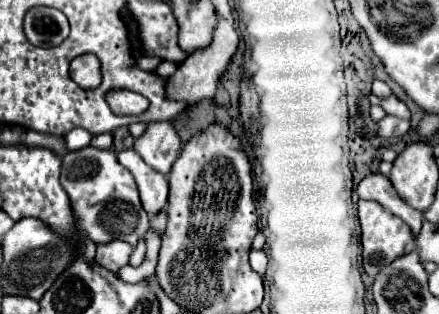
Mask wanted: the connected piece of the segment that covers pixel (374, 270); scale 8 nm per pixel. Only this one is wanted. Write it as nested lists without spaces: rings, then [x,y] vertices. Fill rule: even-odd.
[[[360,200],[358,202],[358,218],[362,226],[362,258],[364,258],[364,272],[368,276],[376,276],[384,266],[388,266],[398,256],[404,256],[416,248],[416,240],[408,228],[398,216],[392,216],[388,210],[380,208],[380,204],[372,200]]]

